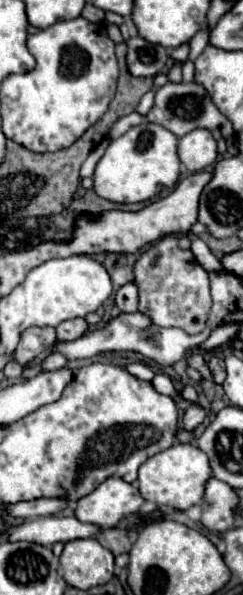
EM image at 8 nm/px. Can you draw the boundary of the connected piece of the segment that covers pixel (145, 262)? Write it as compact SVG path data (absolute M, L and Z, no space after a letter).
M168 236L152 244L134 266L134 282L140 294L140 312L148 314L156 326L182 328L186 334L200 334L206 328L212 298L208 272L194 262L190 250L178 246L176 236Z

